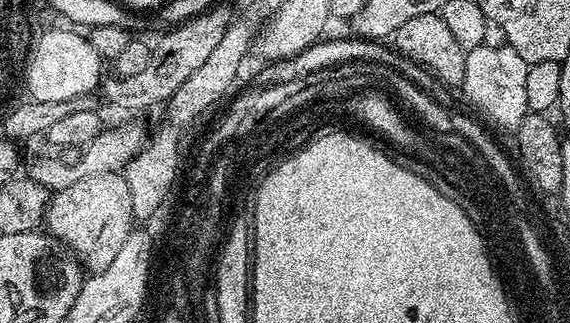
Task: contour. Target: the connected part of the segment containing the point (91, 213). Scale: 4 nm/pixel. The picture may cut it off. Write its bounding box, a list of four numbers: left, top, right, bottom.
[45,173,137,274]

